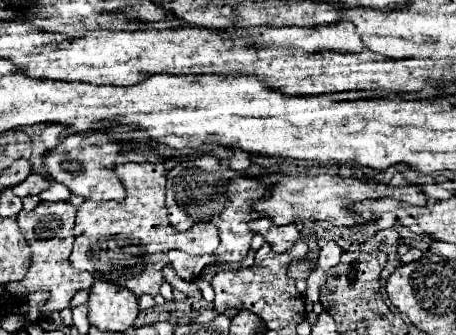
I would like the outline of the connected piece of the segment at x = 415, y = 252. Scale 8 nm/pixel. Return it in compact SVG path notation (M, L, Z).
M399 245L397 253L399 253L401 263L411 263L411 261L415 261L415 259L419 259L423 255L421 249L415 249L415 247L409 247L409 245Z

